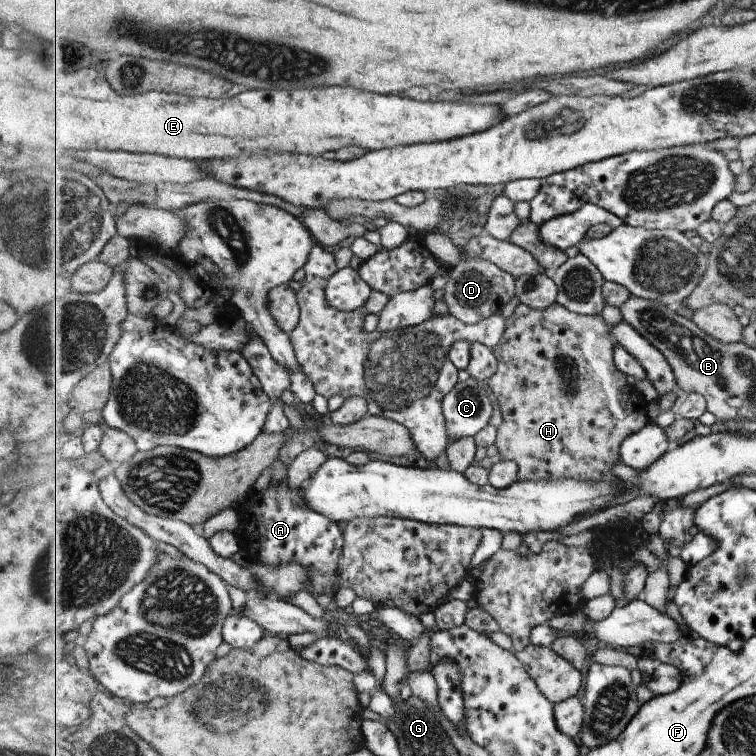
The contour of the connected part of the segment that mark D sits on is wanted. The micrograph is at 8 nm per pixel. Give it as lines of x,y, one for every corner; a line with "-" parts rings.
466,258
451,272
442,299
448,303
450,314
466,324
478,324
481,320
496,314
503,305
513,300
513,296
516,296
516,280
515,276
501,270
491,260

